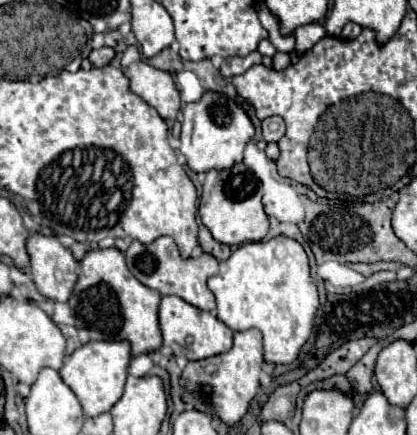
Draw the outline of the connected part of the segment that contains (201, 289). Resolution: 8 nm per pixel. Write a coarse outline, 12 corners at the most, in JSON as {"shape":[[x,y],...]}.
{"shape":[[172,239],[132,241],[126,265],[142,285],[216,311],[206,281],[220,263],[182,259]]}

